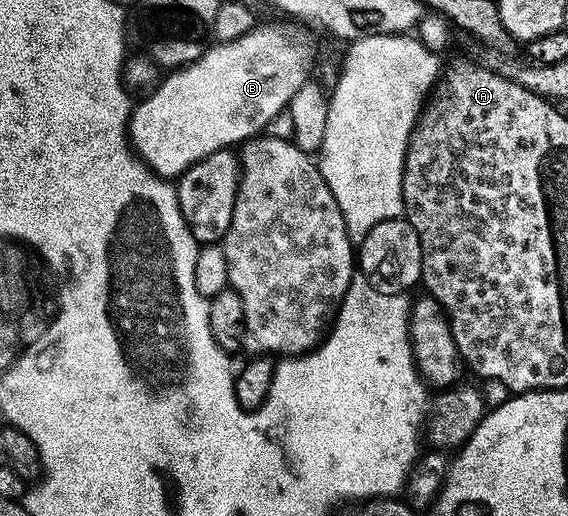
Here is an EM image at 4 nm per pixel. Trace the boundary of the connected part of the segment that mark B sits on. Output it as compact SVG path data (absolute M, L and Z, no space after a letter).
M257 24L246 36L233 42L212 44L203 56L189 66L173 69L172 74L161 81L154 93L135 107L128 124L130 145L138 157L155 174L169 180L179 179L185 170L210 156L215 150L235 147L255 138L274 120L285 113L292 102L294 92L313 77L312 65L316 62L316 50L304 43L302 35L292 26L264 26Z

